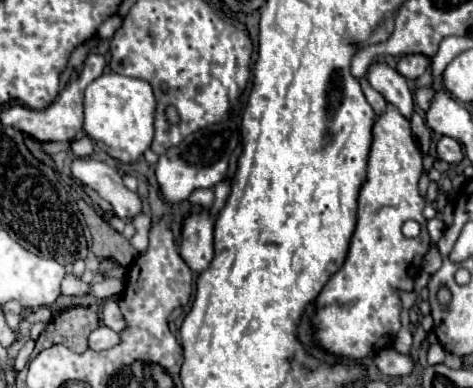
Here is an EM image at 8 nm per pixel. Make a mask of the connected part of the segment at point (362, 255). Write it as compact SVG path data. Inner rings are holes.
M387 104L385 112L377 116L373 124L373 142L369 150L367 160L367 178L359 190L359 206L357 206L357 228L353 232L347 260L339 272L331 276L331 280L325 284L325 290L317 298L317 314L315 314L315 326L317 326L317 338L319 344L339 356L347 356L351 360L361 360L369 354L375 354L383 348L387 348L399 328L399 312L401 312L401 300L399 290L413 290L413 280L419 270L419 258L429 248L429 234L427 234L427 220L423 218L425 200L419 194L419 178L423 172L423 154L413 140L409 120L393 106ZM417 220L421 224L419 238L405 238L401 232L403 222Z

